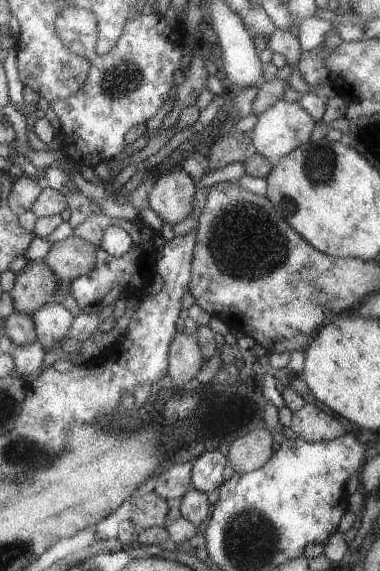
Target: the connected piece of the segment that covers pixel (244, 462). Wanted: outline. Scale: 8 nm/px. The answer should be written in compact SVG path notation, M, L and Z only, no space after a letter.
M258 428L229 445L227 462L236 473L247 473L259 469L273 455L275 444L271 433Z

